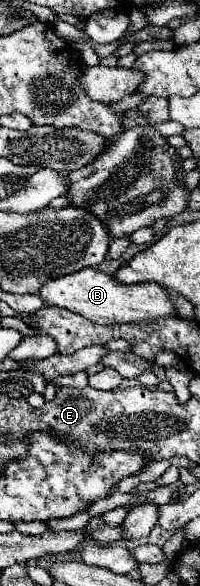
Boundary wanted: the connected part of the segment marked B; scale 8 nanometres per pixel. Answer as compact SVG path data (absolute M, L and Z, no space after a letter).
M93 267L81 269L81 271L71 273L71 275L61 275L61 277L55 277L55 279L47 279L43 283L43 287L39 287L37 293L45 301L45 305L69 309L69 311L73 311L77 315L83 315L85 319L89 319L93 323L99 323L99 325L133 323L133 321L177 315L167 291L161 285L157 285L157 283L121 285L121 283L115 283L111 275L95 271Z

